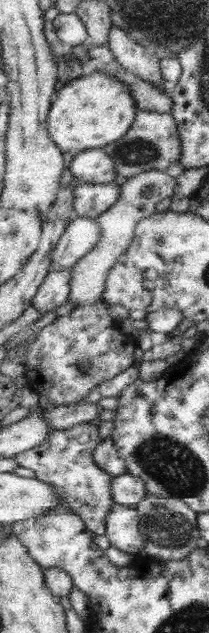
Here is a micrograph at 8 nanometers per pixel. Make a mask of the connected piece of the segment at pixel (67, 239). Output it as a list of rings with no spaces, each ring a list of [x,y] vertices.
[[[76,216],[64,232],[54,253],[54,270],[66,270],[75,267],[81,258],[86,257],[103,239],[103,230],[99,219]]]

